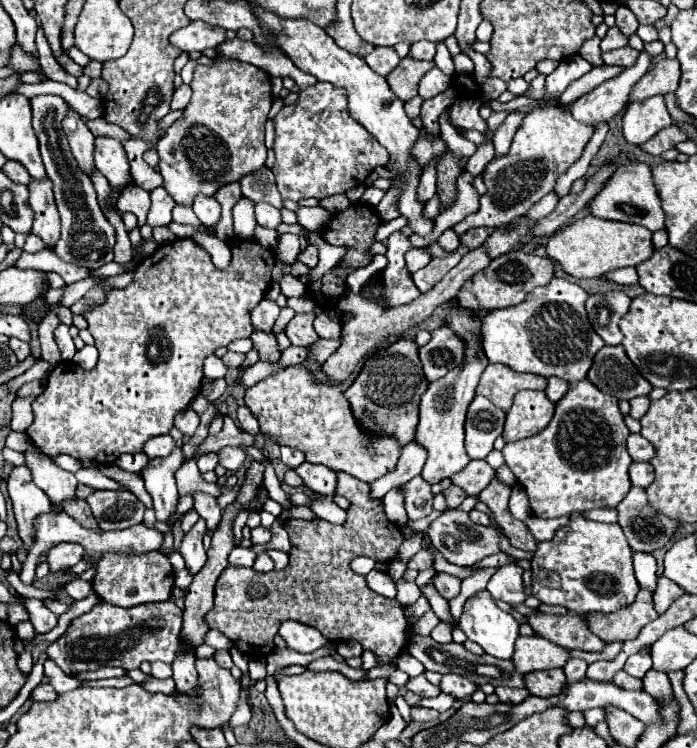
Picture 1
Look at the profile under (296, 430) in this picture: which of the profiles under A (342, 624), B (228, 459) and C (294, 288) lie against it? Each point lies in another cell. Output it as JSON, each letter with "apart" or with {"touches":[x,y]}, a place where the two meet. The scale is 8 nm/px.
{"A":{"touches":[353,476]},"B":"apart","C":"apart"}

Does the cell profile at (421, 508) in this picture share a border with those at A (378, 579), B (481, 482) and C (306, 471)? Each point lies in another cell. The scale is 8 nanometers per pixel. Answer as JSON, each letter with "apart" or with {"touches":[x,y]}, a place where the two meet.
{"A":"apart","B":"apart","C":"apart"}

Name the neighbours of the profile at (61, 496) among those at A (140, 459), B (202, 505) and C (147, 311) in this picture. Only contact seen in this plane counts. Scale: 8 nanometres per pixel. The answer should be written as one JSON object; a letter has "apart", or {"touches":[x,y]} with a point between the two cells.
{"A":"apart","B":"apart","C":{"touches":[41,452]}}

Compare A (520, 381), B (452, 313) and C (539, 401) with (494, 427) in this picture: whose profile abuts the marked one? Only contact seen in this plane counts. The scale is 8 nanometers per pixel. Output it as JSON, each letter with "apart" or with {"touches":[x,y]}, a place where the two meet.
{"A":{"touches":[491,402]},"B":{"touches":[463,428]},"C":{"touches":[503,424]}}

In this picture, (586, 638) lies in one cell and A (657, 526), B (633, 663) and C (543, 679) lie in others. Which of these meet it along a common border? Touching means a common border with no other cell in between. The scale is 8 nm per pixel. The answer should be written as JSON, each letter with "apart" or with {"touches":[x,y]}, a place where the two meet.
{"A":"apart","B":"apart","C":"apart"}

